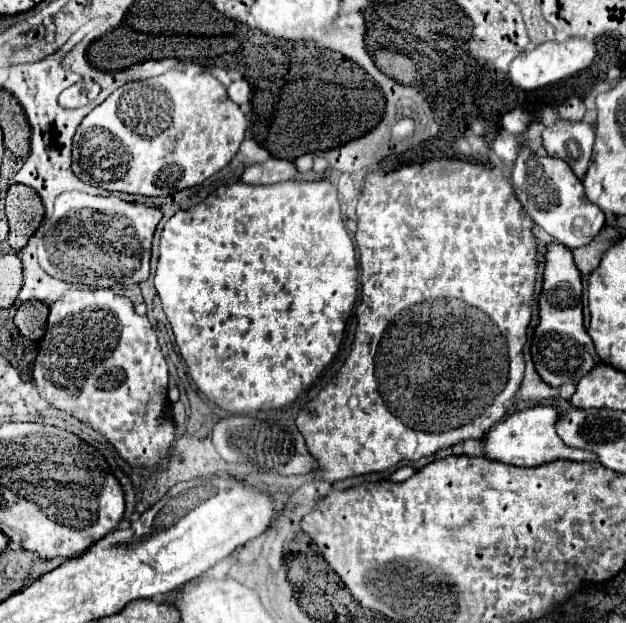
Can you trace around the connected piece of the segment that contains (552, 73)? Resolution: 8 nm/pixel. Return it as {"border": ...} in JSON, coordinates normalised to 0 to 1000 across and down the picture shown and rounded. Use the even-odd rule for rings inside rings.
{"border":[[[917,59],[917,63],[904,66],[904,69],[885,69],[885,66],[866,69],[866,72],[853,75],[850,82],[827,88],[818,98],[815,117],[812,117],[815,120],[815,133],[821,140],[837,143],[837,146],[853,146],[853,143],[872,140],[879,133],[888,133],[895,127],[904,127],[904,124],[942,108],[949,91],[952,91],[952,72],[939,69],[939,66],[927,63],[927,59]]]}

